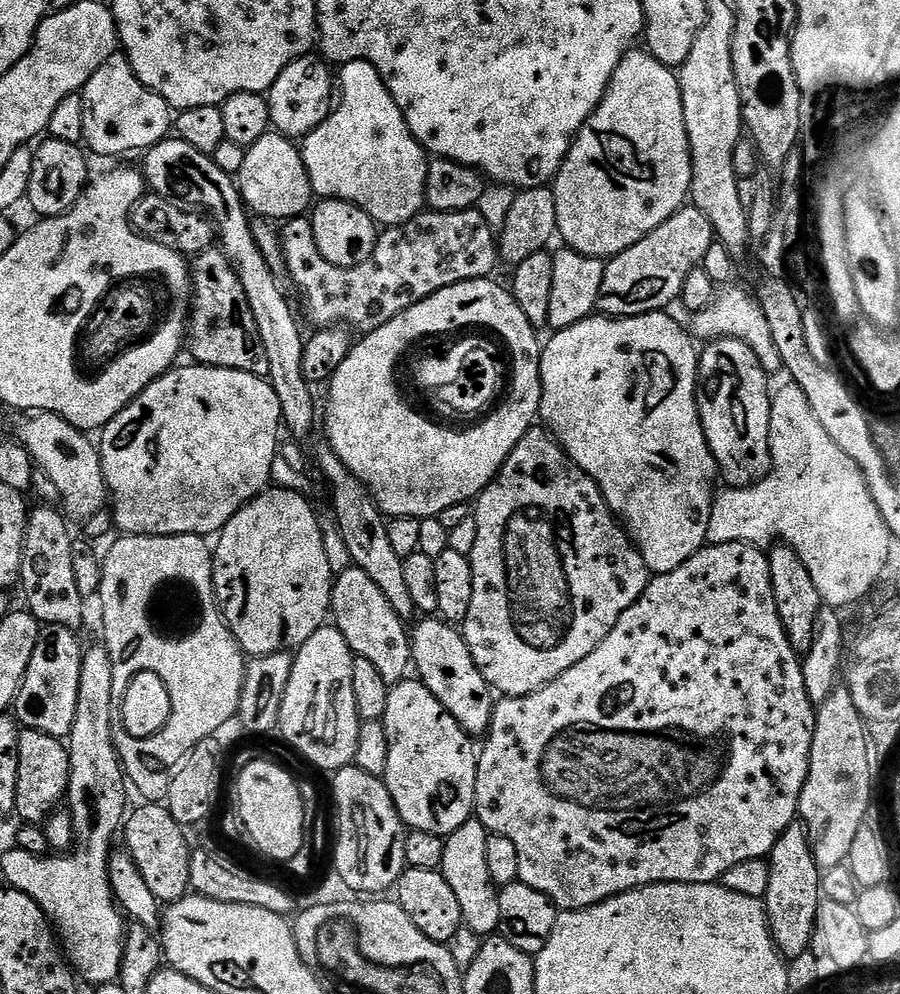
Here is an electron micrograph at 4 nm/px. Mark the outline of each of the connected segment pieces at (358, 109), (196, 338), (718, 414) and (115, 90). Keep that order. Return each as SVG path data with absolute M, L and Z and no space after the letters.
M355 60L339 69L338 103L315 130L303 137L302 151L312 190L317 197L350 202L370 214L370 218L380 226L405 224L425 211L429 153L414 138L402 110L398 110L398 102L394 102L386 82L370 62Z
M219 247L207 248L195 257L190 264L192 270L192 311L186 333L187 351L192 351L191 359L197 364L208 364L211 368L229 368L243 372L256 372L256 356L258 360L258 337L254 314L250 310L250 302L246 302L246 290L242 290L242 282L238 282L238 274L232 269L232 263Z
M721 338L703 345L699 353L700 369L696 371L696 405L706 434L706 442L716 459L718 476L729 488L749 488L768 475L772 468L770 438L770 416L772 396L768 393L769 373L758 362L754 350L746 342Z
M117 50L86 82L82 89L84 101L82 102L82 130L84 131L83 143L89 153L97 152L100 156L124 156L127 152L143 153L156 144L169 139L174 128L174 110L154 90L150 90L134 74L134 66L130 66L127 56L123 51Z

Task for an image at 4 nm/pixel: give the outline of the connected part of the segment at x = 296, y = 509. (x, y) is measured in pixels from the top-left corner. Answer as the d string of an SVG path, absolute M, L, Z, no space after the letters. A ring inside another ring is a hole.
M269 487L268 491L260 496L256 496L246 506L242 506L238 510L238 514L234 514L234 518L230 518L230 522L226 522L226 526L220 531L218 539L215 541L217 544L214 544L212 560L213 588L216 591L216 602L220 605L220 614L223 616L224 621L228 623L228 629L231 630L234 638L249 657L295 650L306 642L306 638L310 638L310 634L314 634L318 629L325 627L326 621L329 619L332 607L334 573L330 566L330 558L326 558L326 550L324 549L325 529L323 527L320 528L320 520L316 517L316 512L312 509L312 504L307 500L308 498L307 495L291 492L288 488Z

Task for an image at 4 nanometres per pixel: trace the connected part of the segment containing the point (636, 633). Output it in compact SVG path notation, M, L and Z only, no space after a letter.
M708 544L695 552L678 570L670 570L661 576L653 575L648 581L646 590L629 606L618 618L614 630L610 630L607 638L594 649L578 666L570 666L566 674L554 678L546 686L534 690L525 696L509 696L495 701L492 709L492 721L486 735L483 737L482 747L478 752L476 762L476 811L475 819L482 822L482 826L493 836L505 836L514 842L518 853L519 883L526 886L534 886L542 894L551 898L557 909L573 912L579 908L589 908L595 904L601 904L611 896L617 896L623 892L629 892L635 888L645 888L651 884L665 884L666 882L682 882L683 884L714 884L717 883L737 862L747 862L750 858L765 859L774 850L774 842L782 838L782 834L797 819L800 810L800 795L802 786L808 777L808 763L810 762L810 750L814 742L814 726L816 725L816 708L812 700L806 694L806 682L804 681L804 666L801 657L792 648L788 641L788 635L784 632L782 618L778 614L778 606L774 602L774 590L770 578L770 566L768 557L757 545L739 544Z

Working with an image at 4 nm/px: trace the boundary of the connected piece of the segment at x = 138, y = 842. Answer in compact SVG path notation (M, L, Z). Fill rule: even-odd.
M144 802L136 813L127 817L122 828L122 840L128 853L134 858L138 870L142 870L142 879L150 886L150 894L167 906L181 900L190 892L190 862L193 849L188 848L188 840L184 837L185 825L179 824L172 817L167 807L160 802Z

